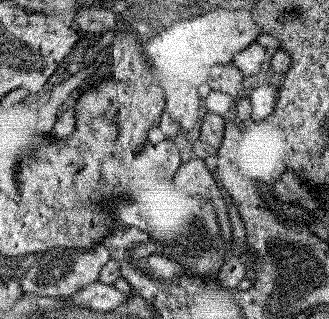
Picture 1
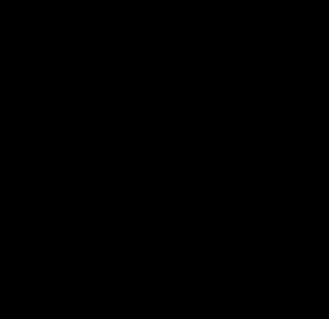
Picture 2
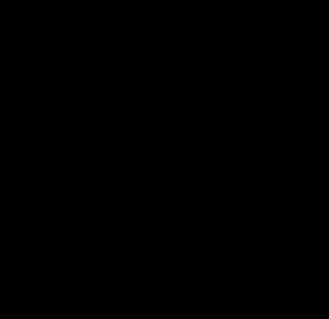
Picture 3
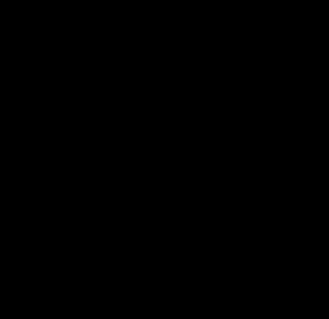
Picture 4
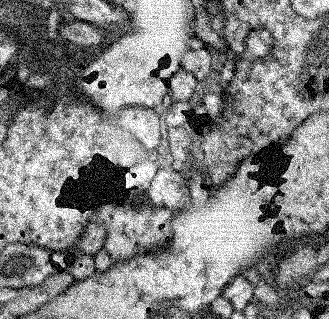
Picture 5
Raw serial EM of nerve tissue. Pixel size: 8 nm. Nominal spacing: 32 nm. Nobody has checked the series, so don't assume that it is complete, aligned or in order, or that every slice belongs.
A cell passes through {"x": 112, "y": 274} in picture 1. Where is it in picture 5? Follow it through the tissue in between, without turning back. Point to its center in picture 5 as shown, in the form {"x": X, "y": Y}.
{"x": 92, "y": 240}

